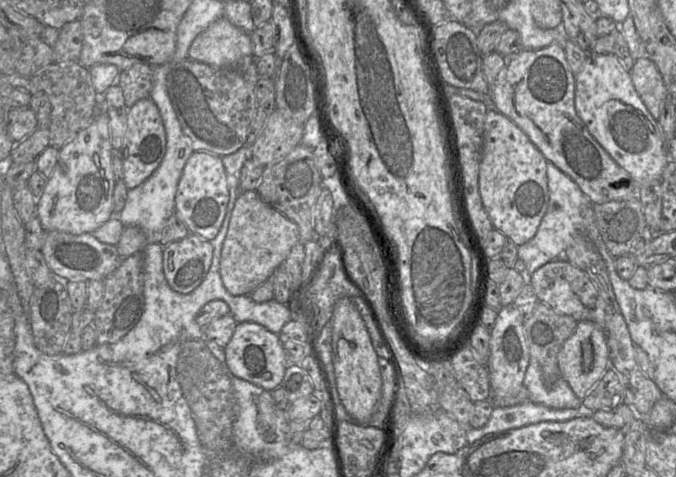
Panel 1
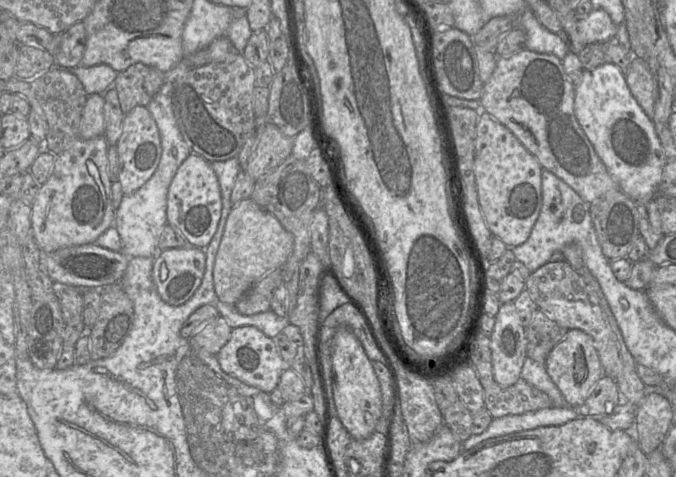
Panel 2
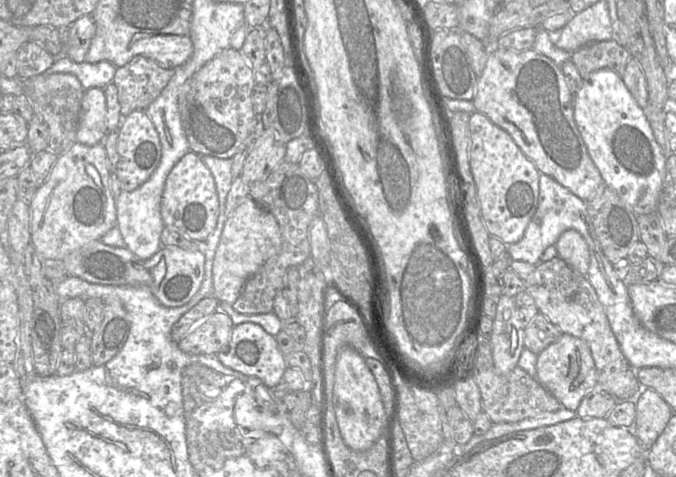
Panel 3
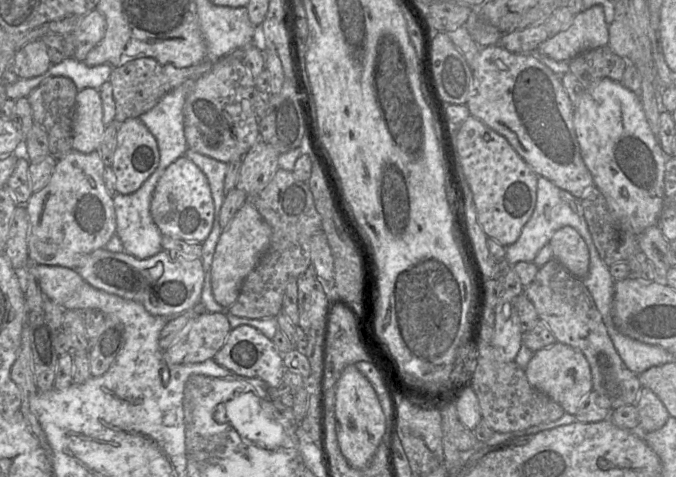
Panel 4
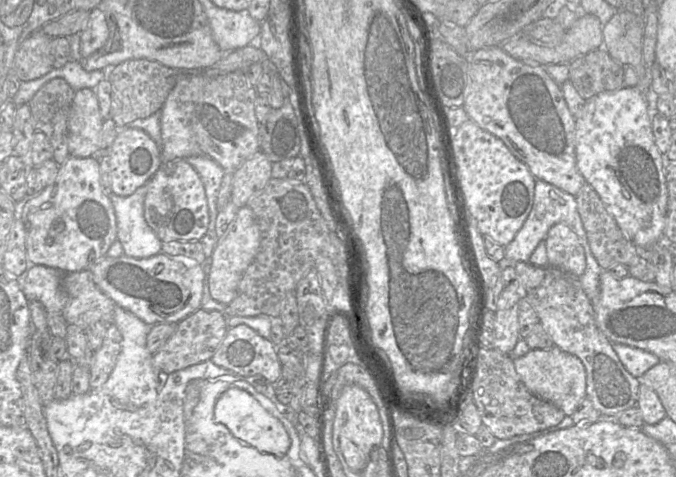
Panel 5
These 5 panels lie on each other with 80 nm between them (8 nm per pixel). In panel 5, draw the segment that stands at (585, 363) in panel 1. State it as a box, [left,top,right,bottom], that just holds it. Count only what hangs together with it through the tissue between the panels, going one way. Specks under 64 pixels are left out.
[513,345,586,416]

